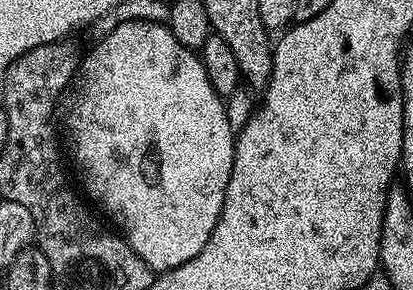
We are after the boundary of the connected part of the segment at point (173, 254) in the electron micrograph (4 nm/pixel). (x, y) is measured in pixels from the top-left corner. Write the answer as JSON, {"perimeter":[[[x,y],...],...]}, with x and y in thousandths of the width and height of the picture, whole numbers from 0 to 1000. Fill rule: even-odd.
{"perimeter":[[[324,69],[283,90],[259,124],[237,128],[230,169],[199,197],[186,252],[191,334],[162,400],[162,441],[172,452],[172,510],[182,521],[182,566],[201,603],[199,659],[223,676],[235,700],[278,755],[276,783],[286,790],[310,848],[344,890],[366,934],[392,945],[458,903],[458,890],[477,890],[506,834],[506,807],[516,807],[516,779],[525,779],[525,752],[535,738],[535,710],[545,697],[545,655],[554,641],[554,614],[564,600],[564,545],[569,541],[571,445],[559,445],[559,414],[550,403],[542,334],[516,310],[516,283],[506,283],[506,255],[496,255],[492,197],[470,166],[438,159],[429,131],[419,131],[412,93],[402,79],[373,83],[358,69]]]}

